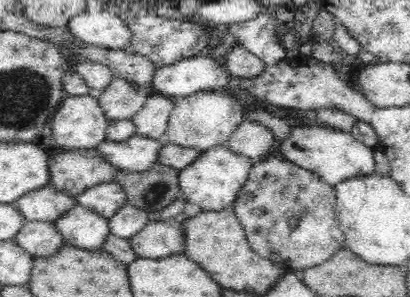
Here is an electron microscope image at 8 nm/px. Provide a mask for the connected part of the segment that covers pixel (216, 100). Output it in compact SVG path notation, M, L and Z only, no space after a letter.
M209 90L173 99L175 106L171 111L169 126L164 137L169 143L201 149L215 148L225 144L237 127L245 121L245 102L233 94Z

